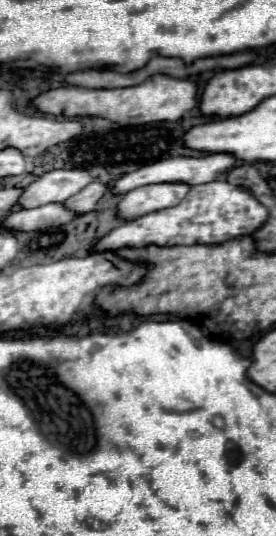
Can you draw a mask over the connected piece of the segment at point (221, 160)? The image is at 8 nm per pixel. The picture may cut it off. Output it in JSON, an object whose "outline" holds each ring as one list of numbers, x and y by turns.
{"outline":[[218,152,218,154,206,154,206,156,174,156,174,158,168,158,168,160,160,160,160,162,154,162,154,164,148,164,148,166,142,166,126,176,122,176,116,184,114,184,114,192,120,194,120,192,128,192,128,190,134,190,138,186,146,186,146,184,158,184,158,182,186,182,186,184,206,184,206,182,212,182,212,180,218,180,222,174,226,174,226,156,232,156,232,154,226,154,226,152]]}

